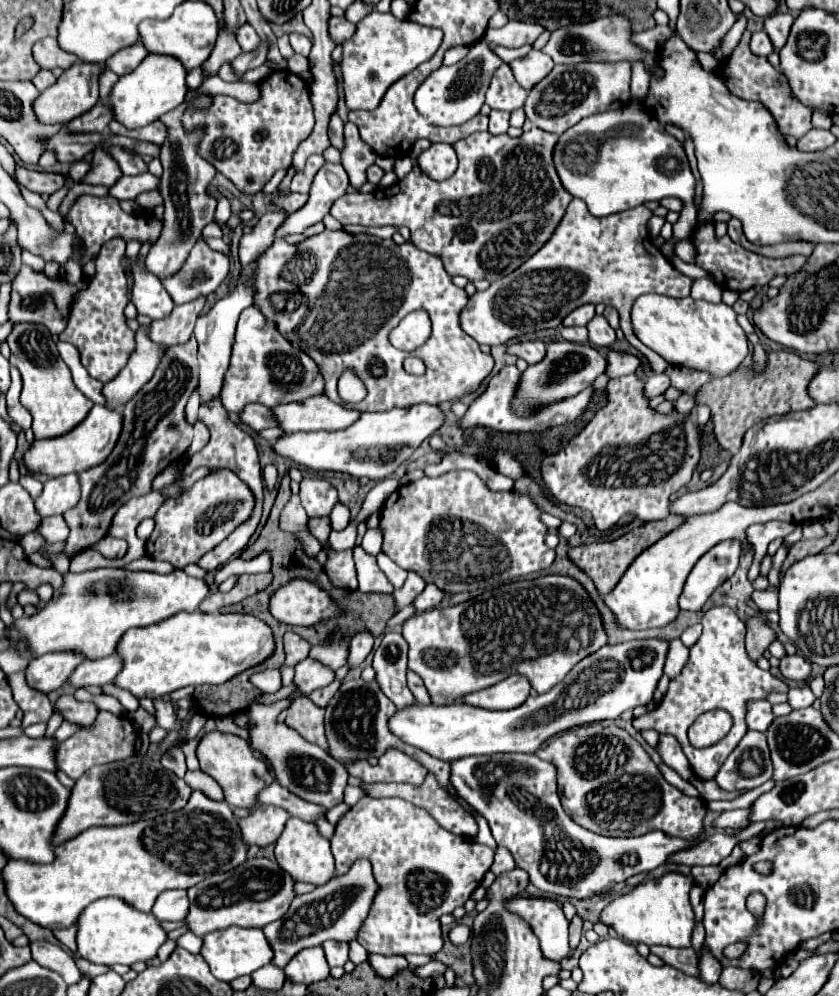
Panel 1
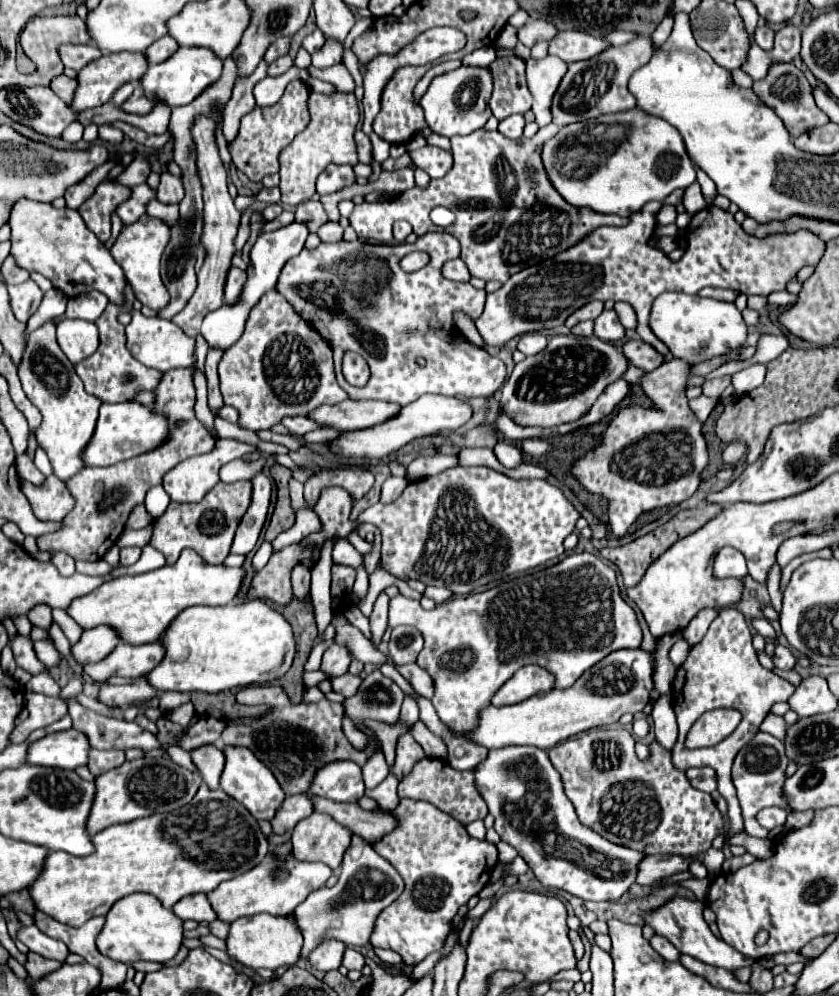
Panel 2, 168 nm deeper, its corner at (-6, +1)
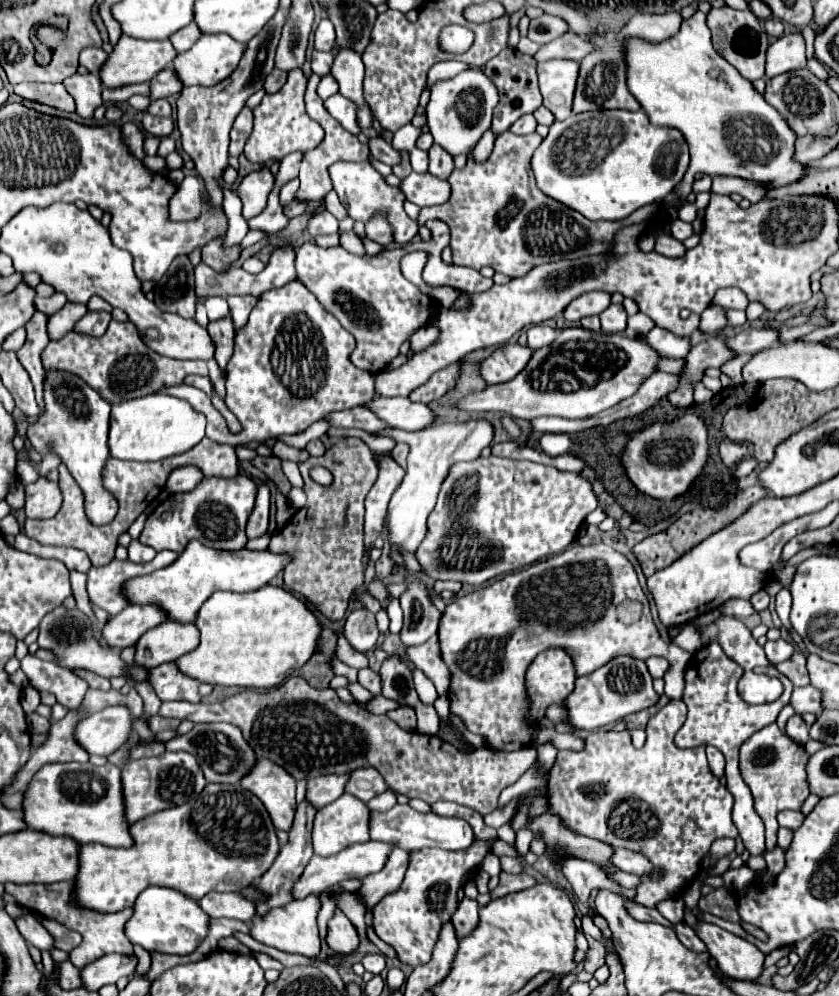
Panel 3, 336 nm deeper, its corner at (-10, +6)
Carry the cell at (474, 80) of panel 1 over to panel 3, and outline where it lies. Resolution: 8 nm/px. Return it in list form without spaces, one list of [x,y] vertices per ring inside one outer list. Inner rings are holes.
[[[464,70],[454,78],[438,80],[430,88],[430,102],[426,108],[428,128],[434,136],[434,142],[448,150],[452,156],[468,154],[470,148],[482,138],[490,128],[492,110],[498,104],[498,90],[494,82],[480,70]]]

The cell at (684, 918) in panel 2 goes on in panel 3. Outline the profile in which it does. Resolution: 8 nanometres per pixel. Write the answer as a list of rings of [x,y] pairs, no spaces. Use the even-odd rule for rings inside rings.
[[[698,920],[692,928],[726,976],[736,980],[758,980],[764,964],[764,954],[754,944],[710,922]]]

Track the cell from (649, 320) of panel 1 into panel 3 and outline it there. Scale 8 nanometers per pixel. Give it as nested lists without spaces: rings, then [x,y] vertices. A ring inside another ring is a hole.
[[[710,304],[702,314],[700,314],[700,326],[698,330],[706,336],[714,336],[720,334],[724,328],[728,326],[728,318],[726,318],[726,310],[718,304]]]

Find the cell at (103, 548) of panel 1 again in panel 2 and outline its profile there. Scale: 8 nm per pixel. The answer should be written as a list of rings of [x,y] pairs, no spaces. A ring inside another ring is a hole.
[[[126,547],[126,549],[120,549],[120,565],[134,565],[140,557],[142,549],[140,547]]]

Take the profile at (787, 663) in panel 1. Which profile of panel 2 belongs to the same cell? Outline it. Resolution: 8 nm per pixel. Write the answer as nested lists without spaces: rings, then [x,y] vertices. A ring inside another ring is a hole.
[[[776,645],[774,655],[772,655],[772,663],[774,663],[774,667],[778,667],[778,669],[794,669],[796,659],[794,659],[794,655],[792,655],[792,651],[790,651],[788,647]]]

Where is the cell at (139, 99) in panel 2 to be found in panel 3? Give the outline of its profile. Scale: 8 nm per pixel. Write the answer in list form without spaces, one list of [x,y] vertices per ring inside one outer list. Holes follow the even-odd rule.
[[[166,66],[162,72],[158,72],[150,80],[150,100],[152,102],[180,94],[180,90],[182,90],[182,84],[178,84],[178,80],[174,80],[174,72],[170,72],[170,66]]]

